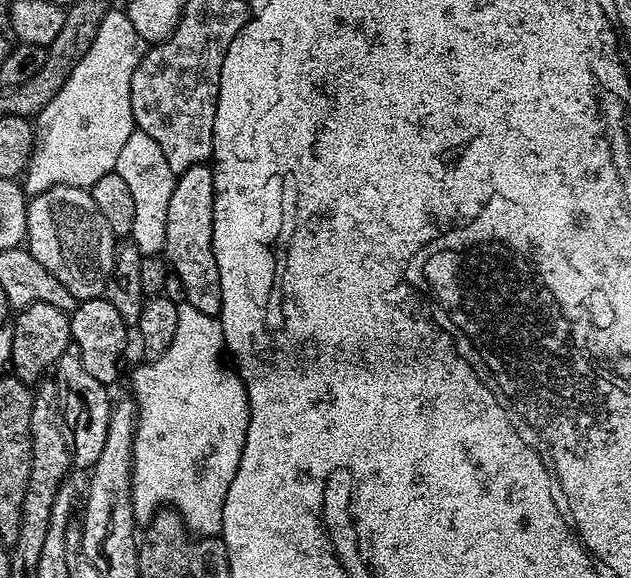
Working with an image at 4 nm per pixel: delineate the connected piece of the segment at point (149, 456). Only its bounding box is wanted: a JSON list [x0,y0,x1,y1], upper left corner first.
[131,301,249,537]

